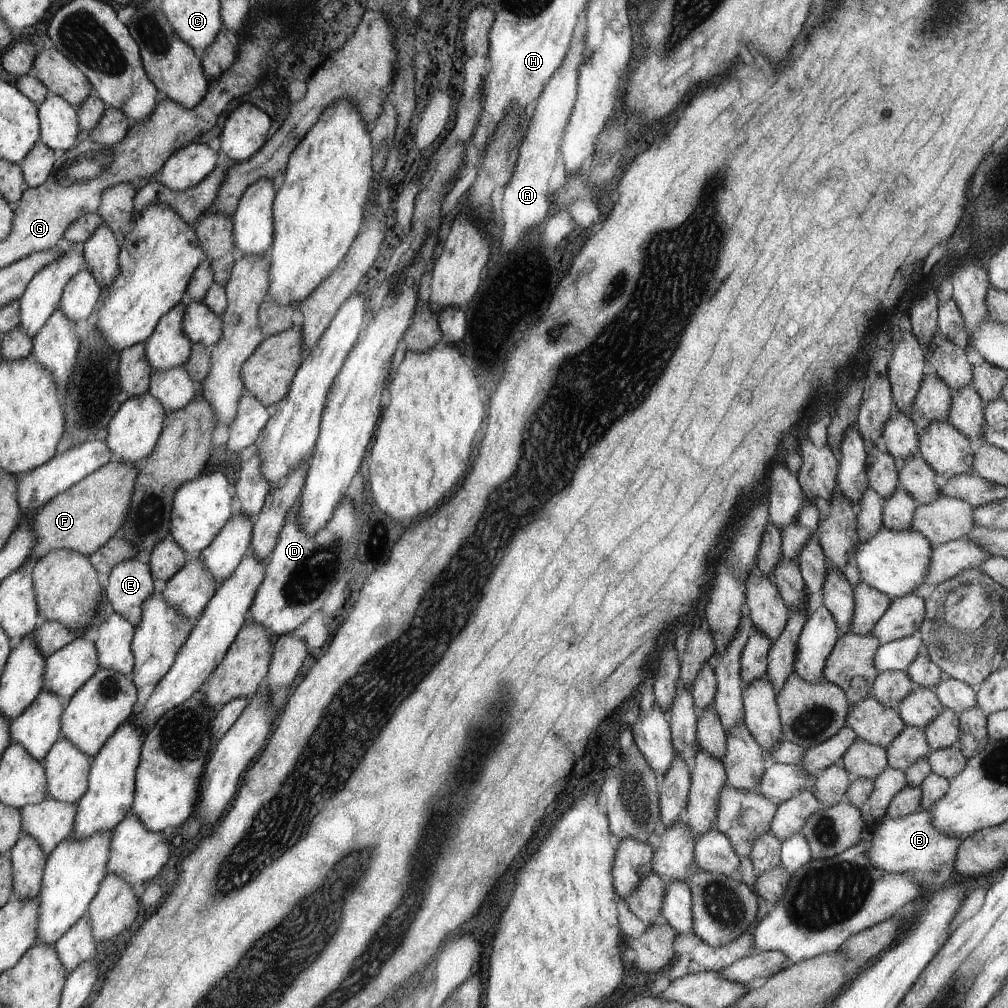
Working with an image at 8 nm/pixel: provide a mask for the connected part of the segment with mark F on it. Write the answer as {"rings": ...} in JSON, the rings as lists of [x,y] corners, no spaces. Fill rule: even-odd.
{"rings":[[[111,460],[42,506],[34,514],[30,524],[36,536],[31,559],[40,560],[50,552],[58,550],[72,550],[90,557],[115,538],[130,511],[138,485],[140,466],[141,464]]]}

